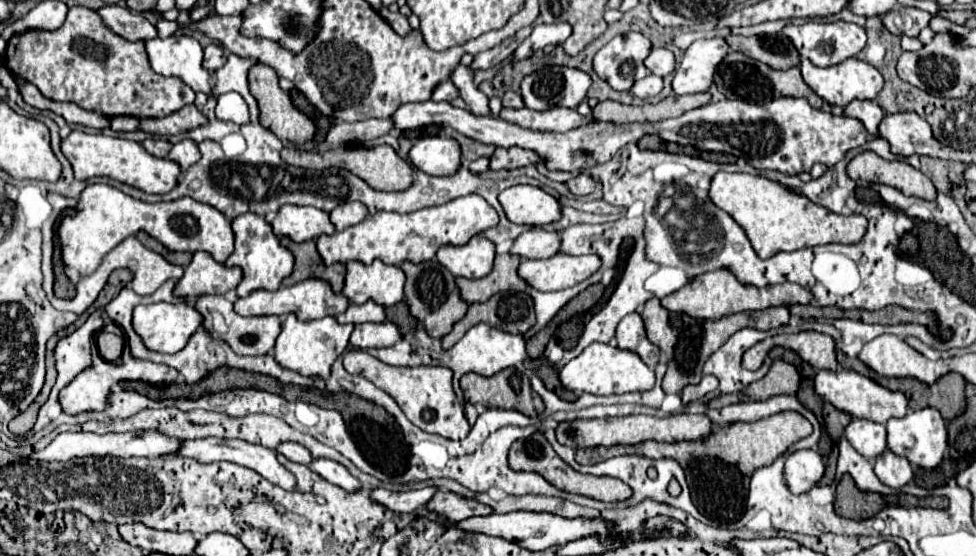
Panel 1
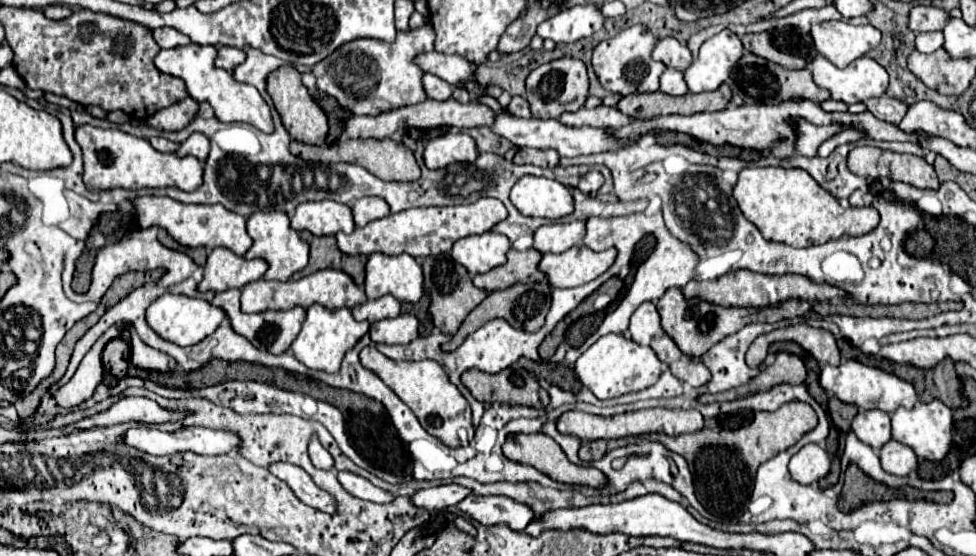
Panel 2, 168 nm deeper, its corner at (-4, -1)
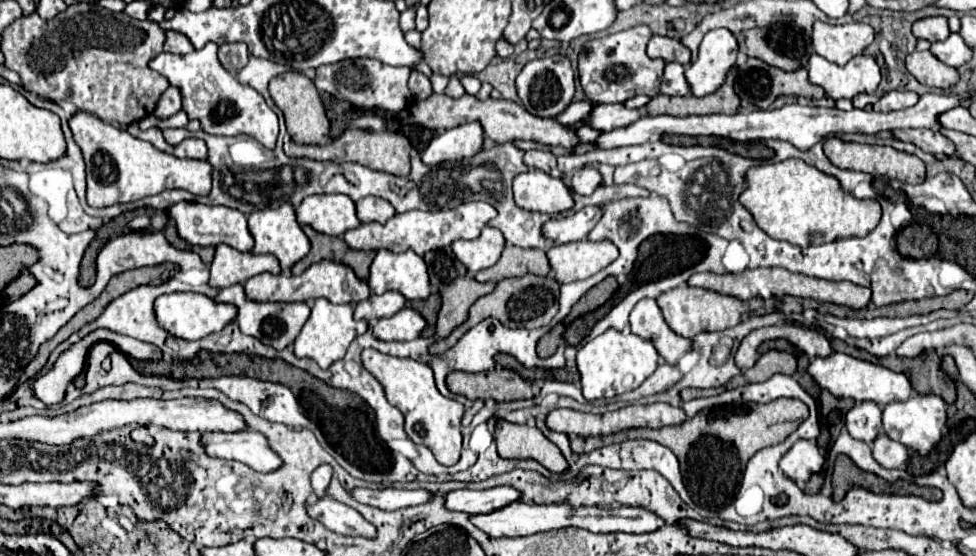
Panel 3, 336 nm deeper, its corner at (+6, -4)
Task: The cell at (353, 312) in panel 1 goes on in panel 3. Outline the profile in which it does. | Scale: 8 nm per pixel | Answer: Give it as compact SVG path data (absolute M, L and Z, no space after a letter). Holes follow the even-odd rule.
M387 291L383 295L371 295L369 299L361 301L355 305L355 319L383 319L383 317L393 317L397 311L405 307L405 297L397 291Z

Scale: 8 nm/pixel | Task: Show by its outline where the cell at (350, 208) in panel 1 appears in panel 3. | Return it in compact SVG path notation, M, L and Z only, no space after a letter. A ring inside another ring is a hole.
M363 197L361 201L355 203L357 207L357 217L361 223L385 223L389 217L395 215L395 209L389 205L389 201L381 199L381 197Z

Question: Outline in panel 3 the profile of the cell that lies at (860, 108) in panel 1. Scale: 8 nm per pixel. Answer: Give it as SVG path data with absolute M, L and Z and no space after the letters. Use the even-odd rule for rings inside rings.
M891 91L891 93L883 95L877 103L873 103L873 111L879 111L879 113L899 111L899 109L913 107L917 101L919 101L919 97L911 91Z

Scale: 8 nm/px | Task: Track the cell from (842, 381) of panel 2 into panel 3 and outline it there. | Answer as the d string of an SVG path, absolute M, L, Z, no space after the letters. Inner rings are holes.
M831 353L829 357L813 359L809 365L809 375L815 379L815 383L821 389L827 389L831 395L841 397L841 399L853 399L857 403L861 401L873 401L879 407L891 403L891 401L905 401L911 397L913 389L903 373L893 373L881 365L873 365L861 359L855 359L845 353Z

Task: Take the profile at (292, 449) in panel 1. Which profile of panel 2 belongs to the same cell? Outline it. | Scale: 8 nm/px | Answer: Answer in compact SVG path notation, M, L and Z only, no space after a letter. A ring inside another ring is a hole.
M311 442L309 444L309 456L311 456L311 462L315 468L321 468L321 470L333 470L333 456L319 444L319 442Z

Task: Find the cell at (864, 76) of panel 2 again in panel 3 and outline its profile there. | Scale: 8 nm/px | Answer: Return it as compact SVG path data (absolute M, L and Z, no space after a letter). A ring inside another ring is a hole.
M813 55L807 71L809 81L823 87L831 99L853 99L857 93L873 95L881 81L879 65L867 55L857 55L847 65L835 65L821 55Z

